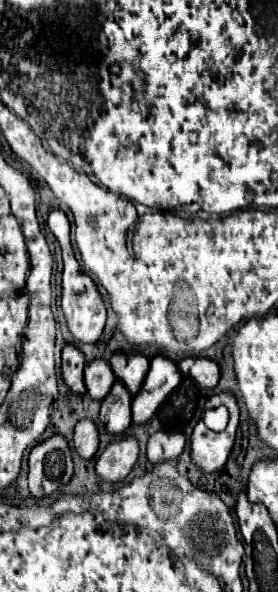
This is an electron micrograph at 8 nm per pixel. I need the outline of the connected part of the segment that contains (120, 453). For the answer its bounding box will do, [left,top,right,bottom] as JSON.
[95,437,139,483]

